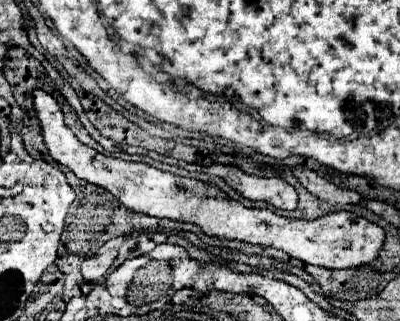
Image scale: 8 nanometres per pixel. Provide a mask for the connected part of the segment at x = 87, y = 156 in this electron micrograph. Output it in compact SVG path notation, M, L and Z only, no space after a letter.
M34 92L34 106L36 114L42 122L42 136L50 150L50 156L72 170L78 178L96 184L108 190L112 196L120 200L128 210L142 212L154 218L168 218L176 222L190 222L196 224L206 236L224 238L224 240L242 240L248 244L270 246L286 252L292 258L298 258L306 264L322 266L322 268L356 268L362 264L372 262L382 244L384 244L384 230L366 218L358 218L352 212L334 212L312 222L308 220L288 220L276 216L272 210L248 210L240 206L236 200L230 198L196 198L190 190L190 182L184 182L184 188L178 176L166 172L150 172L148 164L142 162L126 162L120 158L108 158L100 152L84 146L74 132L64 124L64 114L58 102L42 92Z

